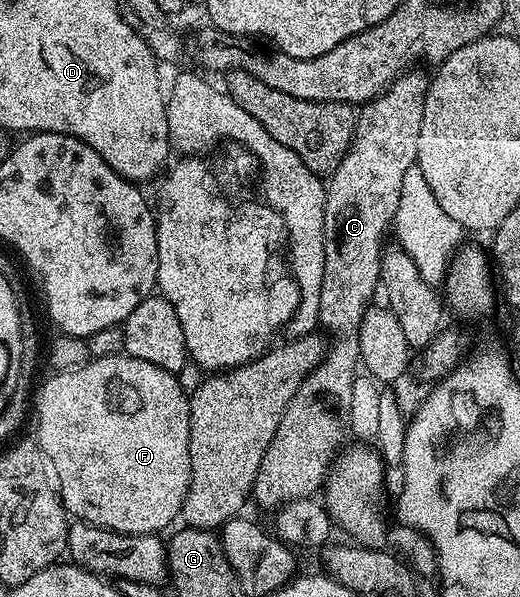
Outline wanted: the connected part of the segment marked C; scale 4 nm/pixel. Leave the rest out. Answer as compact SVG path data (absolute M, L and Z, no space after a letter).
M406 70L402 72L374 100L368 100L365 104L360 105L359 111L357 112L357 129L353 135L351 146L347 150L347 154L343 154L343 162L328 177L327 187L325 189L325 265L323 266L323 286L319 290L319 324L331 337L331 343L328 345L323 362L319 366L315 366L315 370L309 372L308 378L301 383L299 390L295 392L295 398L291 398L291 402L283 414L283 422L279 422L279 430L275 430L275 438L271 438L271 446L267 446L267 454L263 454L263 462L259 462L259 474L253 483L251 500L254 505L257 503L261 508L276 510L296 500L308 500L316 497L322 491L323 485L329 475L329 469L333 467L334 460L337 459L339 453L342 451L343 445L346 443L346 441L344 442L345 435L350 435L351 421L353 418L353 384L357 381L359 365L361 364L359 338L361 319L366 309L374 303L373 295L376 292L378 295L379 292L379 285L381 284L381 249L387 240L385 231L388 230L389 223L394 223L397 220L399 194L403 190L403 174L407 174L407 170L414 168L417 163L417 151L419 150L419 134L417 133L417 128L423 122L423 102L425 101L425 95L429 89L430 81L428 75L424 76L423 73L417 71L421 70Z

